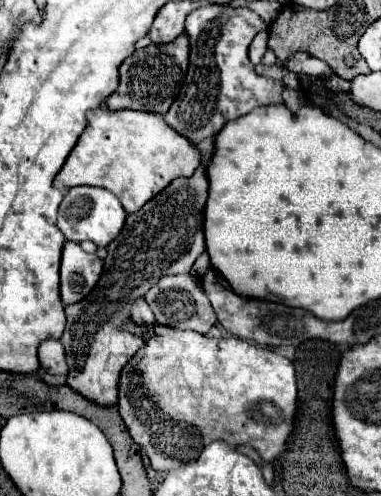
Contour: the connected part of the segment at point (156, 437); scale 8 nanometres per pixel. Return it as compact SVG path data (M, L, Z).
M131 318L124 322L125 329L131 333L143 338L146 344L140 348L134 359L138 359L136 363L128 363L124 369L122 369L122 377L120 377L120 399L118 399L118 411L120 411L120 417L124 419L134 443L138 443L148 459L150 459L150 465L154 471L168 471L168 467L172 463L182 463L182 461L190 461L190 459L196 459L198 457L198 433L202 437L202 447L210 445L212 441L226 441L230 445L252 445L260 457L264 461L274 461L278 455L282 455L284 451L284 445L286 445L286 439L288 435L292 433L292 423L294 423L294 413L296 413L296 381L294 381L294 367L292 363L270 351L270 349L264 349L264 347L256 347L252 343L246 343L244 339L236 339L236 337L228 337L228 339L210 339L206 335L200 335L200 333L194 333L194 331L182 331L182 329L170 329L166 325L155 324L153 327L154 334L150 335L149 330L146 327L137 325Z

